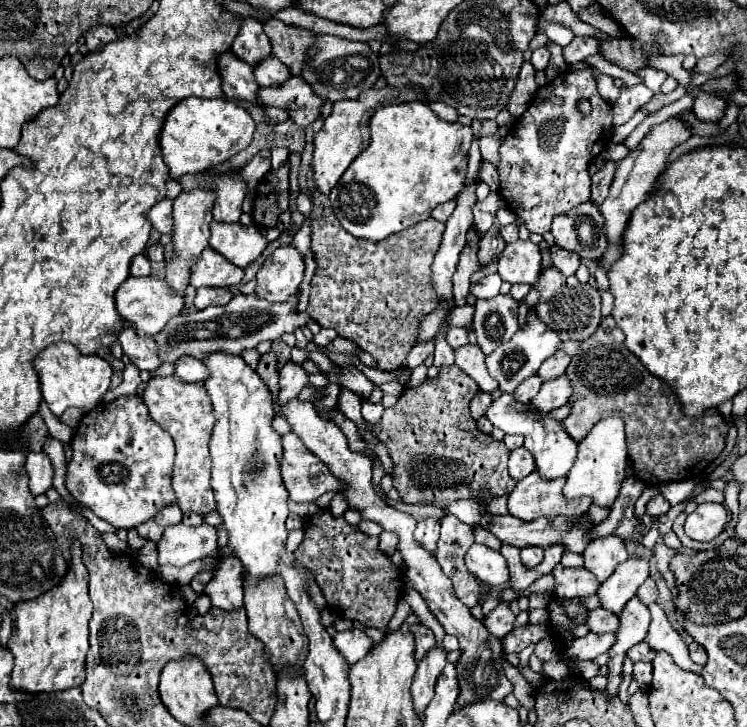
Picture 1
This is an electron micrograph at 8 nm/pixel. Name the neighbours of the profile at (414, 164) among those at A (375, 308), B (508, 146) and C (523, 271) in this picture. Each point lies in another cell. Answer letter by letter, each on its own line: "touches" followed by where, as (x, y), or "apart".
A: touches (374, 240)
B: apart
C: apart

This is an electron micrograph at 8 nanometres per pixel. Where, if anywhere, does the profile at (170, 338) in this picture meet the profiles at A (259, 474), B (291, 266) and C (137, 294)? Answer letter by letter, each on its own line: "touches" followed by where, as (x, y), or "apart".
A: touches (222, 352)
B: touches (276, 301)
C: touches (166, 324)

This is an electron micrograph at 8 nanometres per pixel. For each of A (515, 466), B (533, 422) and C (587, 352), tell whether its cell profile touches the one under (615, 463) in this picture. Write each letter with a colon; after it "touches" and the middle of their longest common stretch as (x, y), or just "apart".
A: apart
B: touches (575, 460)
C: touches (624, 430)

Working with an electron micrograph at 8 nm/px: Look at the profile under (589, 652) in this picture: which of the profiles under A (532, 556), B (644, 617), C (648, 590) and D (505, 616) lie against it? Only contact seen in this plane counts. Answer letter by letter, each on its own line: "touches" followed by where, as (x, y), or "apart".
A: apart
B: touches (615, 642)
C: apart
D: apart

